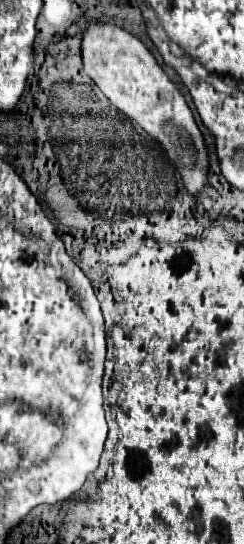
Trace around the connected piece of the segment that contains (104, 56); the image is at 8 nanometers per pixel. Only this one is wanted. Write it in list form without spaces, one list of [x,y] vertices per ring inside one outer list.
[[[93,20],[81,40],[85,74],[99,86],[115,108],[133,118],[151,138],[155,138],[179,168],[189,194],[203,190],[209,172],[207,144],[181,92],[167,78],[147,46],[125,28]]]

